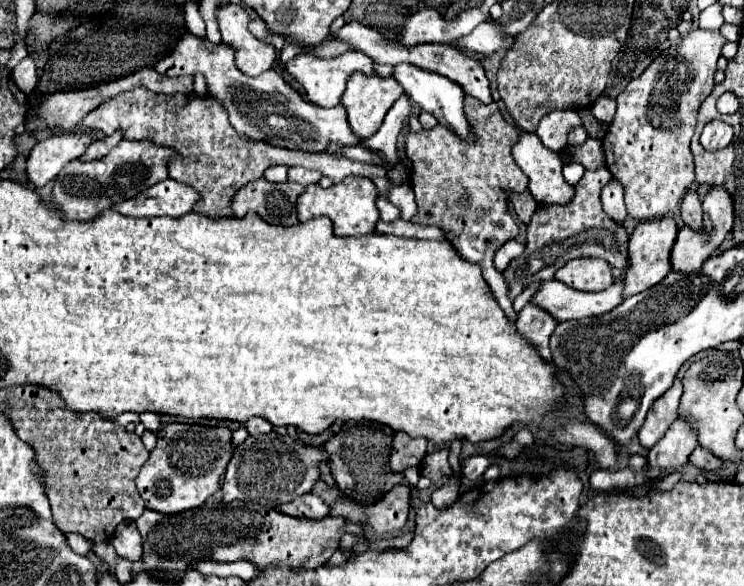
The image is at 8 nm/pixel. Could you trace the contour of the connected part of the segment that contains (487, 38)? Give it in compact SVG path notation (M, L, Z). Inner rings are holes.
M491 21L491 23L481 23L473 29L473 33L469 33L467 37L461 37L457 41L459 45L463 45L469 51L487 55L487 53L495 53L499 49L505 49L505 33L503 33L503 25Z

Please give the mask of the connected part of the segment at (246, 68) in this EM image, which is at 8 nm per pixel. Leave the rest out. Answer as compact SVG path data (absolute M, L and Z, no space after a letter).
M223 3L217 13L217 23L221 31L221 43L235 49L235 65L245 75L259 75L273 67L277 59L277 49L263 41L257 41L249 31L247 23L251 21L247 11L235 3Z

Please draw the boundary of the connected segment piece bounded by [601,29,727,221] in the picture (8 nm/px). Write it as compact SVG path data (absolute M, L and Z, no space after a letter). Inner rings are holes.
M693 29L653 59L641 77L633 79L617 97L617 115L601 143L607 169L625 187L625 205L633 219L673 215L691 187L695 165L689 143L699 107L713 91L713 75L725 43L727 39L719 31Z

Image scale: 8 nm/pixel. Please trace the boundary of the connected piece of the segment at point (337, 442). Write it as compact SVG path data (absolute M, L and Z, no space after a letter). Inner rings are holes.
M363 421L355 425L345 425L337 435L333 435L325 443L325 449L329 453L331 475L343 495L349 495L349 499L359 505L373 505L385 495L385 491L393 489L395 485L407 485L403 473L397 475L389 471L389 451L393 435L393 429L387 425Z

